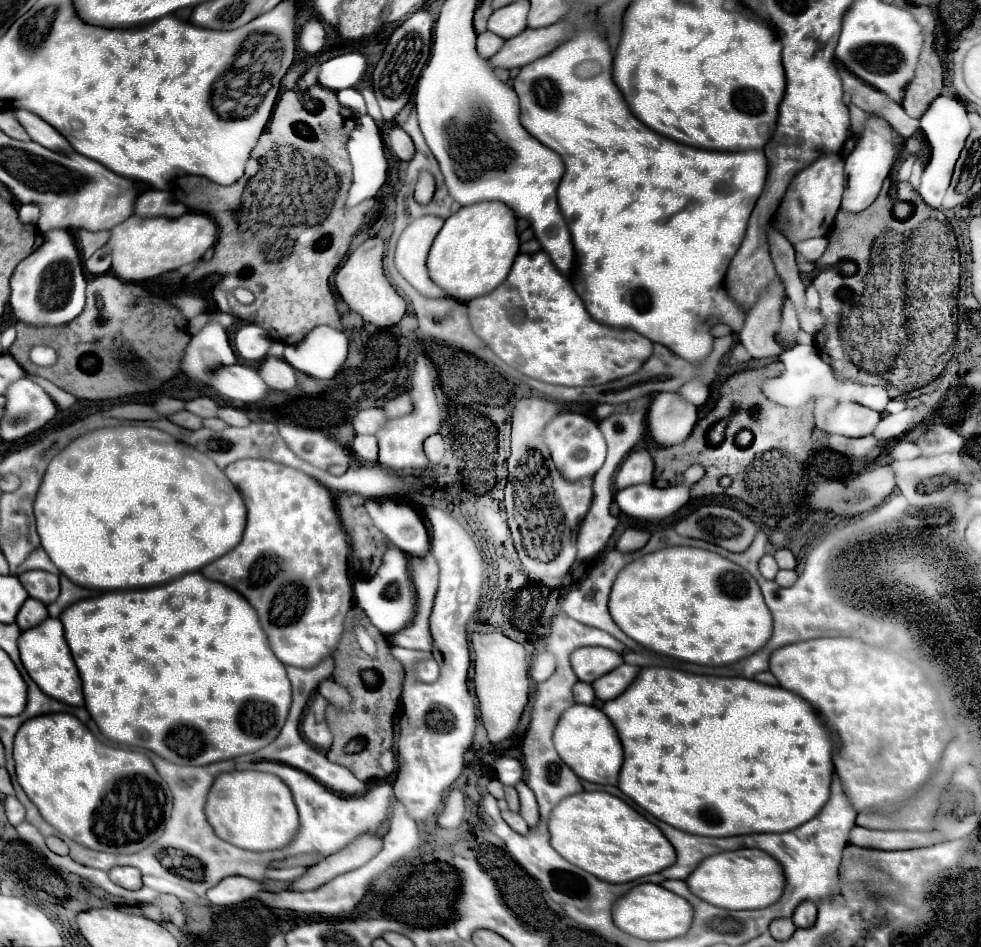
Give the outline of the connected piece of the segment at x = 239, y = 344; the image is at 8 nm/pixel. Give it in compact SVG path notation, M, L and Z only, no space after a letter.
M242 324L236 330L234 346L238 354L248 362L260 362L264 360L268 348L270 348L270 336L264 328L258 324Z

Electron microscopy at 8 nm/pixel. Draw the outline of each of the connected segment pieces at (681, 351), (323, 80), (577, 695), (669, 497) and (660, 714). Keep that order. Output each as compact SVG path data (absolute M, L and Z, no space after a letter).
M580 8L576 12L570 10L568 18L562 18L562 20L592 20L592 24L588 24L588 28L580 28L580 32L576 32L576 36L572 36L572 40L566 40L564 44L560 44L560 48L554 48L548 56L542 56L540 60L526 64L520 70L520 74L514 78L514 90L520 98L520 124L538 142L548 146L556 154L560 154L560 158L566 166L566 172L564 172L562 182L558 186L558 206L560 206L560 212L562 212L562 216L570 228L574 250L578 252L578 260L580 260L578 276L576 276L576 270L570 276L574 290L584 300L584 306L594 320L608 324L608 326L614 326L614 328L636 330L642 336L650 338L652 342L664 344L666 348L670 348L674 354L678 354L680 358L684 358L688 362L704 362L708 358L708 354L712 352L712 342L714 342L710 328L724 322L724 324L732 326L734 332L738 332L744 324L744 316L736 316L738 304L734 300L730 300L728 292L724 290L724 274L728 270L732 256L736 254L736 248L740 246L740 242L744 238L752 206L756 204L756 200L764 188L764 176L768 170L766 158L764 158L762 150L712 152L712 150L692 148L686 144L678 144L666 136L660 136L654 130L650 130L648 126L644 126L642 122L638 122L632 116L632 112L628 110L622 94L618 92L618 88L612 80L612 52L610 52L608 40L604 36L600 36L600 30L594 24L596 22L596 10L584 10L584 8Z
M356 50L322 62L316 80L320 80L320 86L330 90L354 88L362 80L366 68L368 68L368 58L364 58L364 54Z
M576 682L574 684L574 700L578 704L592 704L594 702L594 690L590 684L584 684L584 682Z
M694 464L684 472L684 480L676 486L656 488L650 484L638 484L616 492L616 502L620 510L632 518L646 522L664 520L690 500L690 486L703 478L704 474L704 468Z
M646 666L640 670L640 676L616 698L608 700L602 706L604 714L612 720L614 728L618 730L620 742L624 746L624 764L622 764L618 788L632 798L640 808L650 812L654 818L672 824L690 834L698 836L738 836L738 834L752 834L752 832L788 832L798 828L800 824L808 822L812 816L820 812L820 808L830 798L830 782L832 782L832 746L834 738L812 710L808 702L804 702L794 692L788 692L780 686L768 686L748 678L722 678L722 676L700 676L682 672L676 668L664 666Z

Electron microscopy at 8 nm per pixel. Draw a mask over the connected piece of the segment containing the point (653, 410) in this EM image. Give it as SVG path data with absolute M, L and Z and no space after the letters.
M660 392L650 404L648 424L652 438L662 446L684 442L698 418L694 404L688 404L678 392Z

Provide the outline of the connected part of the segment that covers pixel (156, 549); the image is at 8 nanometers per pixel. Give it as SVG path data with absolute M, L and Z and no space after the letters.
M110 426L110 428L96 428L90 430L78 438L74 438L66 448L62 448L48 464L46 474L42 478L42 486L38 488L36 500L34 500L34 516L38 526L38 536L42 540L42 548L50 556L50 560L56 564L56 568L68 576L72 582L84 586L84 588L96 588L96 590L124 590L124 588L146 588L164 584L168 580L174 580L182 574L202 570L206 564L214 562L216 558L230 552L236 542L240 542L246 524L246 508L244 501L236 488L230 484L230 480L224 476L224 472L202 452L198 452L194 446L188 446L184 442L174 440L170 434L150 428L150 426Z

